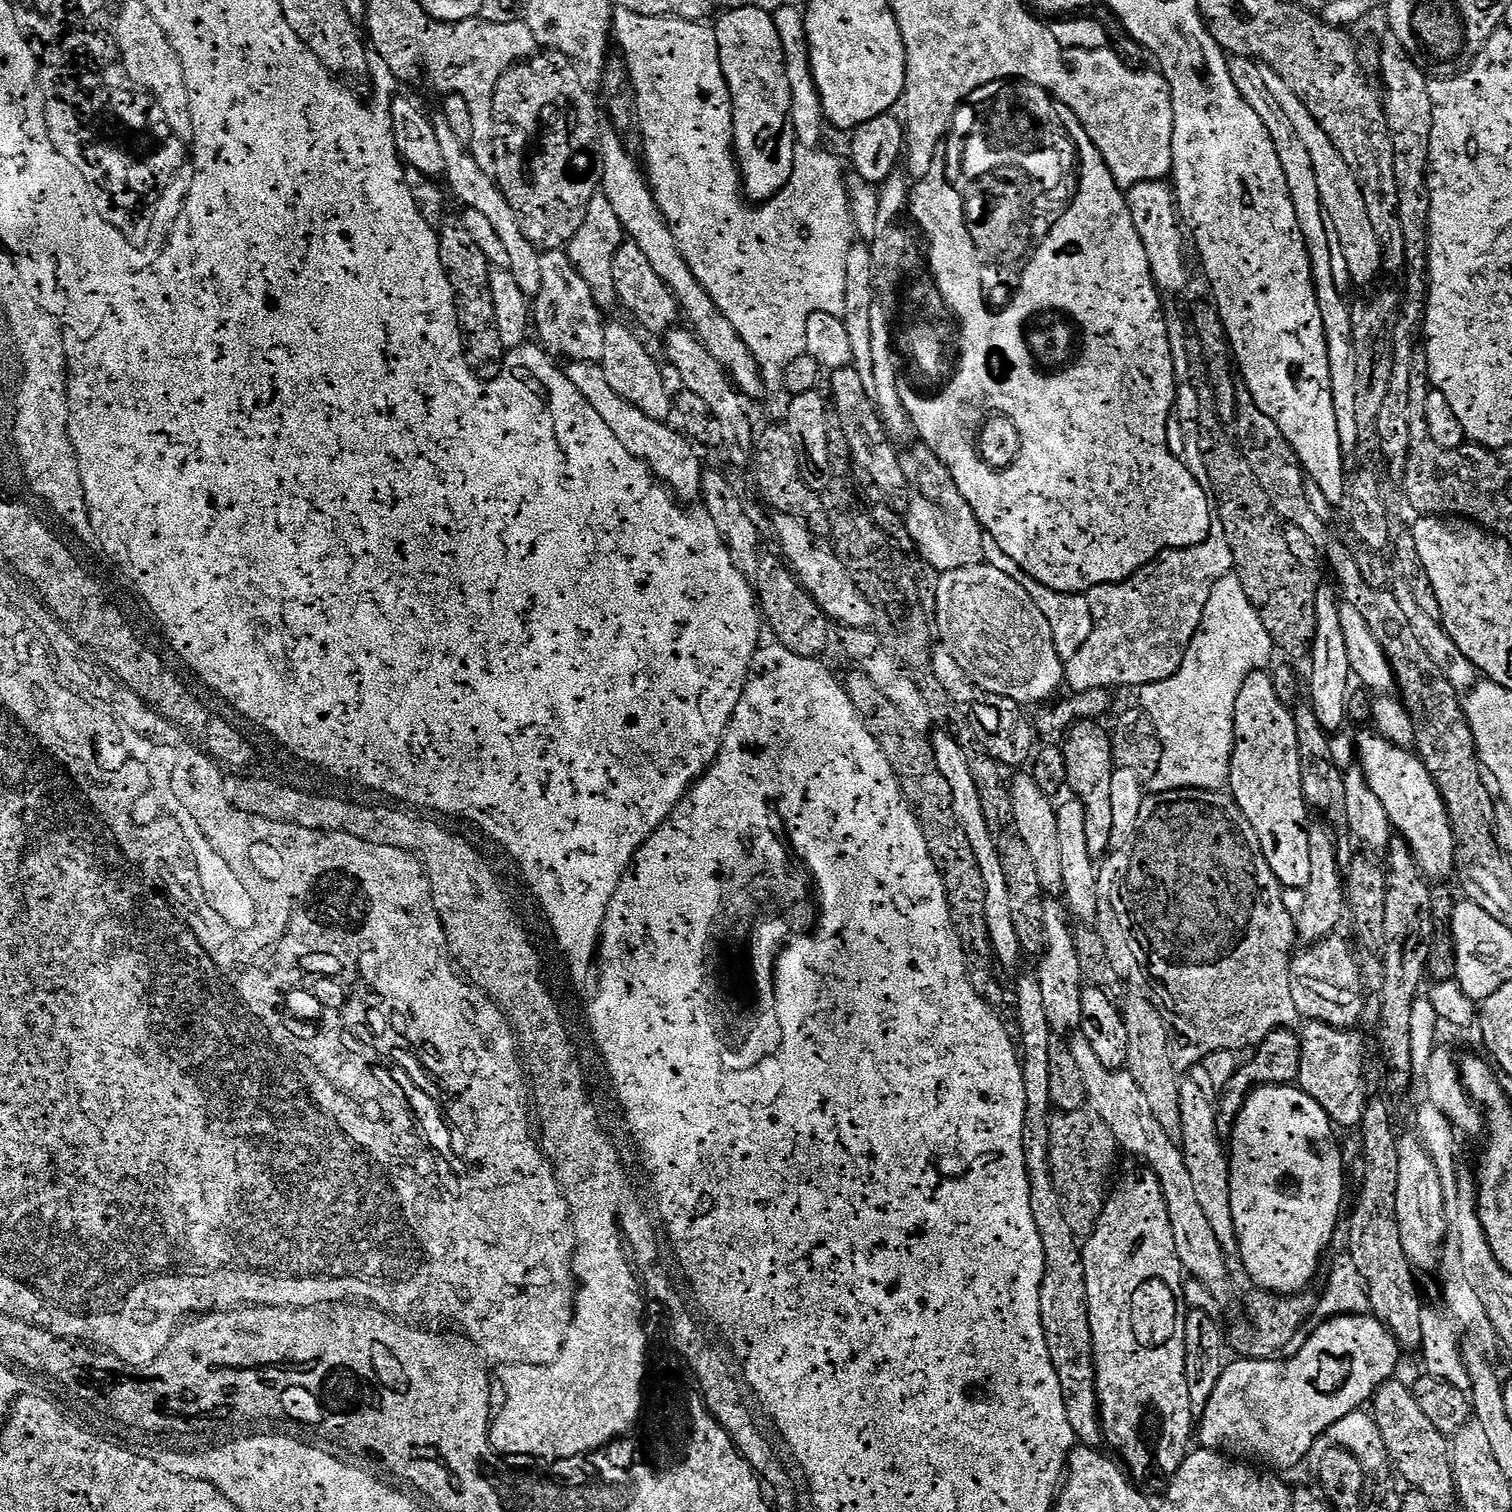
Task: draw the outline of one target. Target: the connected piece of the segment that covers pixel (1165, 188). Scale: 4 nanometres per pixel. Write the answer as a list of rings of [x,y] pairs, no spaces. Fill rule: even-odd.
[[[1164,180],[1138,182],[1132,188],[1127,189],[1126,199],[1130,218],[1134,218],[1134,230],[1138,230],[1138,238],[1142,238],[1142,246],[1146,246],[1146,258],[1150,261],[1150,274],[1154,278],[1157,288],[1160,289],[1161,293],[1168,295],[1169,292],[1172,296],[1178,295],[1188,284],[1188,264],[1184,261],[1186,236],[1182,231],[1181,221],[1178,219],[1173,189]]]

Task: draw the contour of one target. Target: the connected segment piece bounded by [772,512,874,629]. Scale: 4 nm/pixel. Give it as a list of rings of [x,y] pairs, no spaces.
[[[777,512],[772,518],[772,532],[780,543],[779,555],[786,561],[800,587],[806,590],[812,602],[817,604],[828,620],[846,628],[871,629],[872,616],[874,617],[872,604],[860,599],[860,593],[853,588],[852,581],[844,577],[843,568],[840,568],[838,560],[834,558],[831,547],[825,546],[813,536],[805,521],[798,517]]]

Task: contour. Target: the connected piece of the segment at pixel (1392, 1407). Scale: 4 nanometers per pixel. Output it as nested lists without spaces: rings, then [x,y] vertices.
[[[1399,1379],[1388,1380],[1376,1391],[1370,1401],[1370,1413],[1381,1431],[1384,1450],[1390,1464],[1408,1483],[1409,1489],[1421,1492],[1435,1505],[1443,1510],[1457,1495],[1456,1480],[1452,1474],[1452,1457],[1449,1455],[1449,1441],[1435,1428],[1434,1422],[1426,1418],[1413,1389],[1399,1384]]]

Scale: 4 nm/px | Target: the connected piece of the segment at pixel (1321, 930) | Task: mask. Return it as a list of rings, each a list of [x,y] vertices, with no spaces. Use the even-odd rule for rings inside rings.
[[[1311,826],[1305,835],[1306,885],[1300,914],[1296,916],[1297,939],[1304,944],[1313,944],[1333,935],[1339,924],[1344,908],[1346,912],[1346,890],[1340,878],[1338,848],[1335,848],[1331,831],[1325,827]]]

